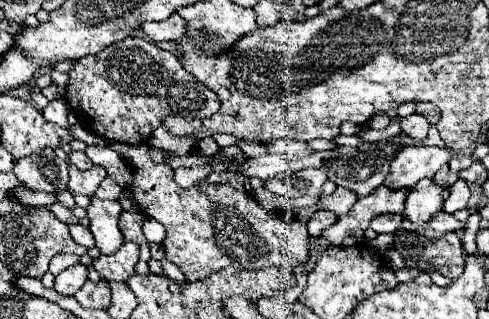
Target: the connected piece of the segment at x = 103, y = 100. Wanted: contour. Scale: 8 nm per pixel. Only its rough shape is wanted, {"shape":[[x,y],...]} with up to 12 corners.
{"shape":[[123,39],[69,71],[83,129],[147,143],[219,97],[171,51]]}

